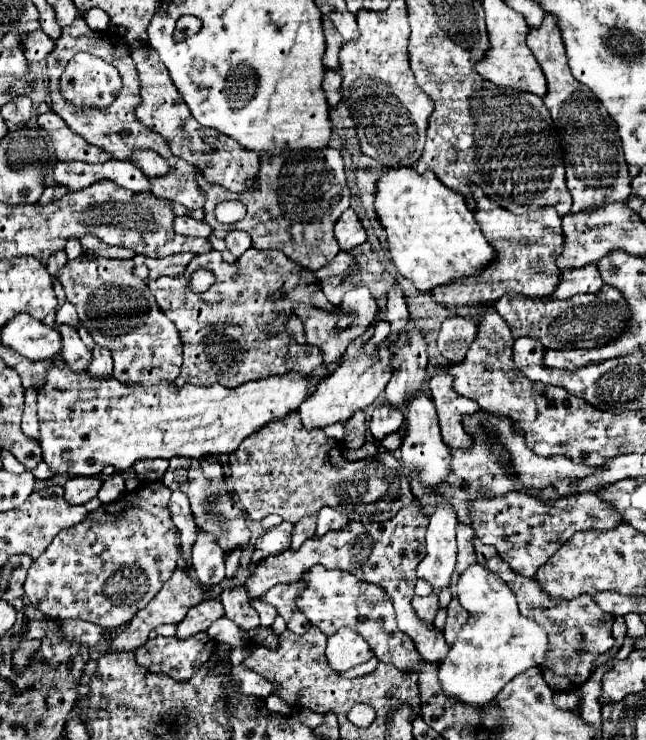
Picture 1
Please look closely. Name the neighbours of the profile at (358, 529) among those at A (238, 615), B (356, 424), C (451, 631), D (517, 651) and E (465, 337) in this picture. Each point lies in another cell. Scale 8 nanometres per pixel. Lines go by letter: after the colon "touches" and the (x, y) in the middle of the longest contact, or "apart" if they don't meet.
A: touches (247, 593)
B: apart
C: touches (446, 639)
D: touches (445, 656)
E: apart

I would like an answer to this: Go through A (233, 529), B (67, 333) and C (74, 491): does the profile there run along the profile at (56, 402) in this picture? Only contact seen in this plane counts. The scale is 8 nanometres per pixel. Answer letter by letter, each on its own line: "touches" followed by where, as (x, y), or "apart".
A: touches (191, 458)
B: touches (71, 366)
C: touches (84, 475)

